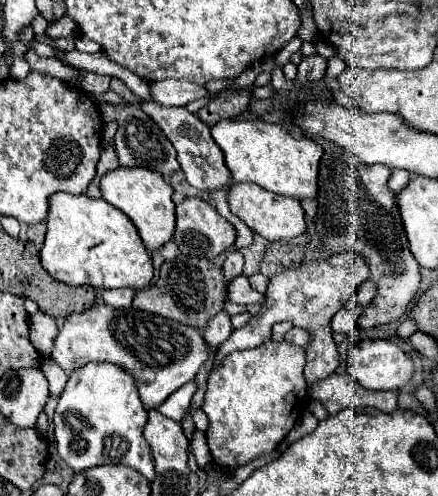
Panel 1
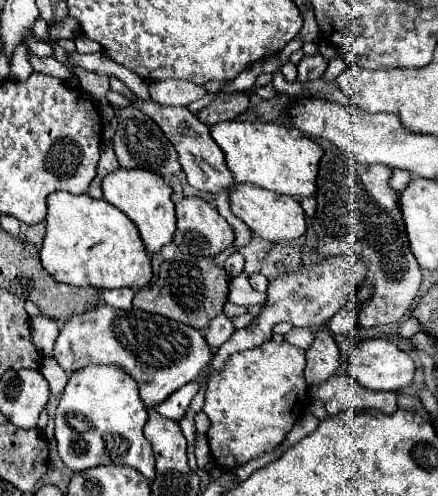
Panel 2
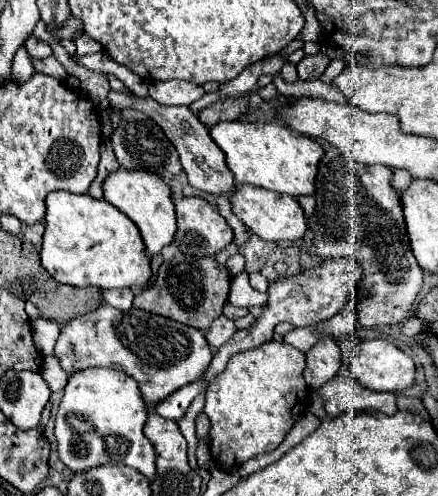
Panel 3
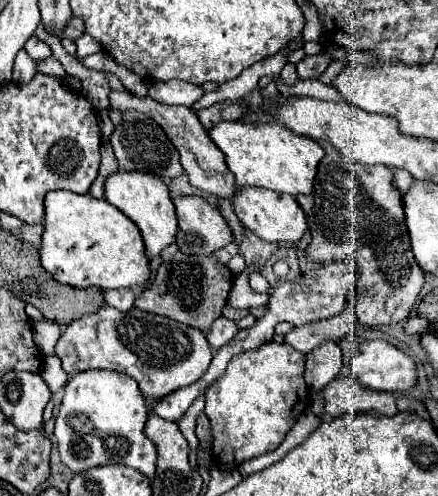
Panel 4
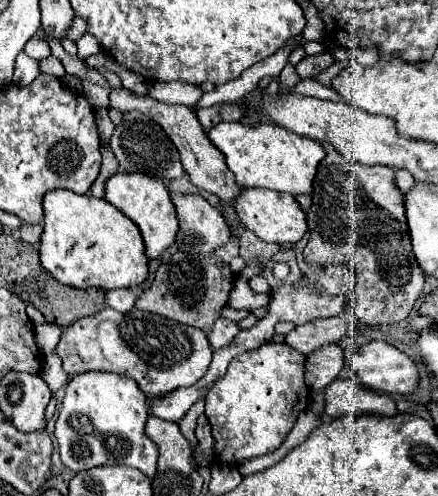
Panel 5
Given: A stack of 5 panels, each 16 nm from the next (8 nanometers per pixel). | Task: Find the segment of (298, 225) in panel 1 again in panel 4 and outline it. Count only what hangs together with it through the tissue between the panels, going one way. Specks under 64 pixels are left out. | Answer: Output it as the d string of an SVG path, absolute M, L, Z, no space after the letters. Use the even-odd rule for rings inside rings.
M240 188L232 206L238 220L266 242L298 242L306 232L306 214L294 196L266 188Z

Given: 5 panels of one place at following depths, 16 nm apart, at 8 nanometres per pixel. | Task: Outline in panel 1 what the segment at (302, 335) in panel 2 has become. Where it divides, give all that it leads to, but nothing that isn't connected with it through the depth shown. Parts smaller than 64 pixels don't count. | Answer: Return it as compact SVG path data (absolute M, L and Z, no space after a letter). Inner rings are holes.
M292 328L292 330L284 336L284 340L288 340L290 344L296 344L296 346L300 346L300 348L308 348L308 344L312 342L312 334L310 334L308 330L304 330L304 328Z

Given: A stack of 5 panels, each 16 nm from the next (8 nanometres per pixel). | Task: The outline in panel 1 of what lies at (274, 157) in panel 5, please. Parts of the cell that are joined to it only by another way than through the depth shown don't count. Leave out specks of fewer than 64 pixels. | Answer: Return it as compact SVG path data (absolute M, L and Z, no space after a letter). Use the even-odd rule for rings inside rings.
M224 120L214 124L212 138L224 152L228 170L234 182L252 182L274 194L286 194L292 198L314 198L318 164L322 158L322 146L302 136L294 138L282 124L268 124L260 120Z

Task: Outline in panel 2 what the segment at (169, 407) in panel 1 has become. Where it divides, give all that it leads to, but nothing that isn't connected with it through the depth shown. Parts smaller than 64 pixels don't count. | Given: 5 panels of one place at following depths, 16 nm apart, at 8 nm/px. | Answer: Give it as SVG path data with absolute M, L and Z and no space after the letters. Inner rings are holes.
M198 382L186 384L184 388L172 392L162 404L158 404L158 406L156 406L156 412L162 414L164 418L170 418L170 420L176 420L176 422L178 422L178 420L186 414L186 408L190 406L192 398L198 394L199 390L200 384L198 384Z

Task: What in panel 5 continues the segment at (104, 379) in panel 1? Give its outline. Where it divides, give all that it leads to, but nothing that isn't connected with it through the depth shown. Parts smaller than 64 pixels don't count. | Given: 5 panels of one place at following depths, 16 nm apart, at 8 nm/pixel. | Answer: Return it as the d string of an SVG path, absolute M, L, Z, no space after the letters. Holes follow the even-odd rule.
M86 372L74 376L66 386L66 396L56 420L56 440L62 464L76 474L94 466L126 464L152 478L156 474L158 448L144 432L148 416L148 398L134 380L112 372Z

